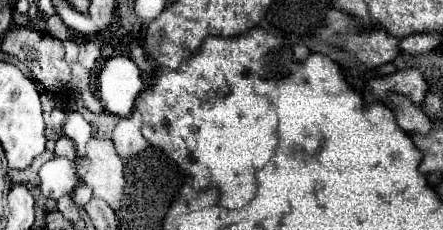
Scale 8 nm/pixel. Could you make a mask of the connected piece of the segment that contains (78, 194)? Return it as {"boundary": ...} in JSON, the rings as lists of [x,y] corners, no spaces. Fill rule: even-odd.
{"boundary":[[[80,184],[80,186],[72,192],[72,198],[74,198],[74,202],[76,202],[78,206],[84,206],[84,204],[90,202],[90,198],[92,198],[92,190],[88,190],[86,184]]]}

